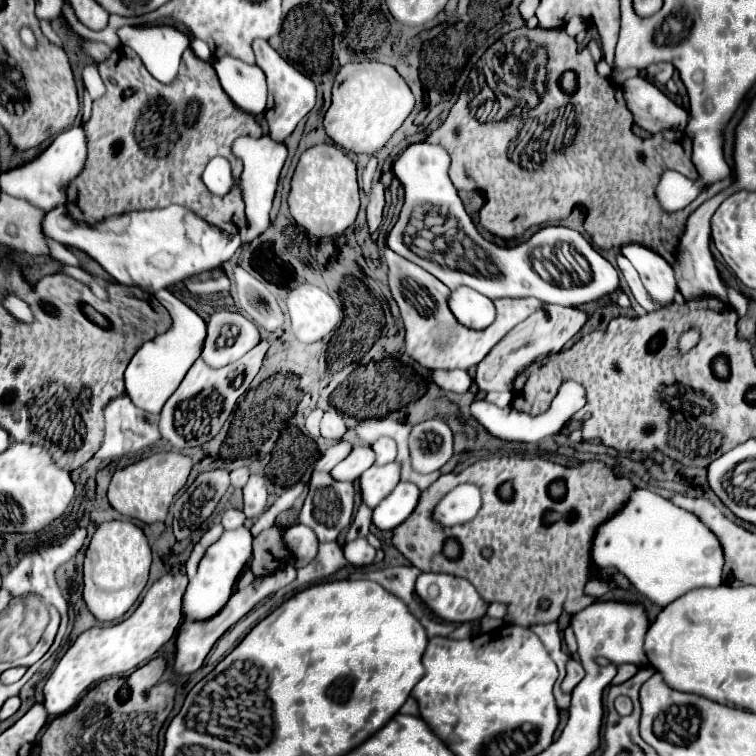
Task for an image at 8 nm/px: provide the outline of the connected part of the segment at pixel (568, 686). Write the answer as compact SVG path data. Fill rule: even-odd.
M570 659L570 663L566 665L566 677L562 681L562 691L564 693L572 693L574 685L582 681L582 665L576 663L574 659Z

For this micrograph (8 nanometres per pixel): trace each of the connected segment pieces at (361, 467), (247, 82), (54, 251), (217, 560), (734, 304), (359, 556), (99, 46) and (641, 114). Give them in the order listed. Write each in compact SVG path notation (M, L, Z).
M362 445L362 447L354 447L350 451L350 455L340 461L332 471L330 475L336 479L336 481L358 481L358 477L374 463L374 451L368 447L368 445Z
M236 59L236 93L228 95L232 103L250 115L260 115L266 109L266 95L264 71Z
M44 235L44 239L48 241L48 249L50 249L50 255L54 257L54 259L58 259L58 261L62 261L62 263L66 263L66 265L80 265L78 263L78 259L64 247L64 245L60 245L58 241L54 241L54 239L50 239L48 235Z
M238 527L232 531L224 531L222 537L212 543L208 547L208 551L204 553L200 565L198 565L198 573L194 579L190 579L186 593L184 593L184 601L182 601L182 615L190 617L192 621L204 621L214 617L228 601L228 597L234 591L236 579L242 573L242 569L246 567L246 563L252 557L252 535L246 527Z
M724 283L724 287L726 287L726 293L728 293L728 305L736 311L736 315L738 315L738 317L744 317L746 313L744 313L742 301L740 301L740 293L736 293L736 289L732 289L732 287L730 287L730 285L726 285L726 283Z
M354 539L354 541L348 541L344 543L344 557L348 563L352 565L358 565L358 567L364 567L364 565L370 565L376 557L376 549L366 541L366 539Z
M86 41L84 43L84 49L86 49L86 53L96 61L96 63L100 63L110 55L110 47L108 45L104 45L104 43L96 43L96 41Z
M632 77L622 85L628 109L634 115L634 123L648 133L664 129L682 131L686 125L686 111L668 99L658 87L642 77Z

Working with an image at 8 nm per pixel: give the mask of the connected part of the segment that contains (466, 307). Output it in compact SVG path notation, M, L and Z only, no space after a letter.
M464 285L450 293L448 307L452 309L456 321L460 321L464 327L484 329L494 321L494 303Z

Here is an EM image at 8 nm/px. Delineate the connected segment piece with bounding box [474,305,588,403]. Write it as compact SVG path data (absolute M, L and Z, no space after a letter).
M544 305L540 311L536 311L534 315L524 319L520 325L516 325L516 329L512 329L508 337L498 341L498 345L492 347L488 357L484 357L480 365L476 365L474 383L478 391L486 393L486 399L491 403L506 401L508 395L513 399L513 383L516 375L520 375L534 361L540 361L546 355L558 353L566 345L566 341L570 341L582 329L586 319L588 315L582 309L570 309L562 305Z

